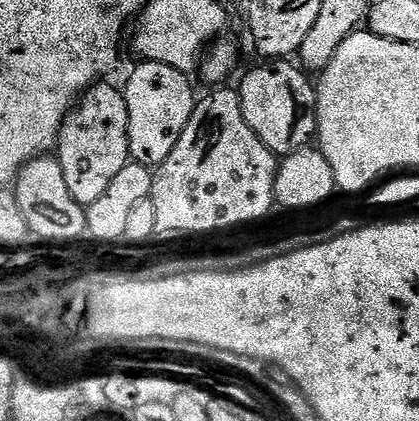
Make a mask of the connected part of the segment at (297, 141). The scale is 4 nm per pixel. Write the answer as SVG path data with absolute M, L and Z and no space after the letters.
M270 59L266 65L258 65L250 69L242 77L242 86L236 92L240 99L240 111L244 111L244 120L248 127L256 131L260 143L268 147L279 158L287 157L297 149L307 148L318 135L318 90L313 80L309 81L308 73L290 59Z

